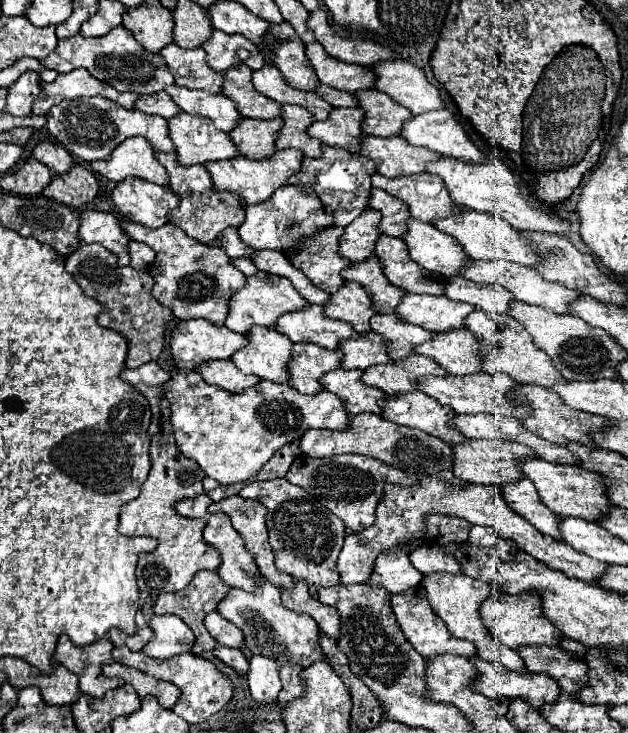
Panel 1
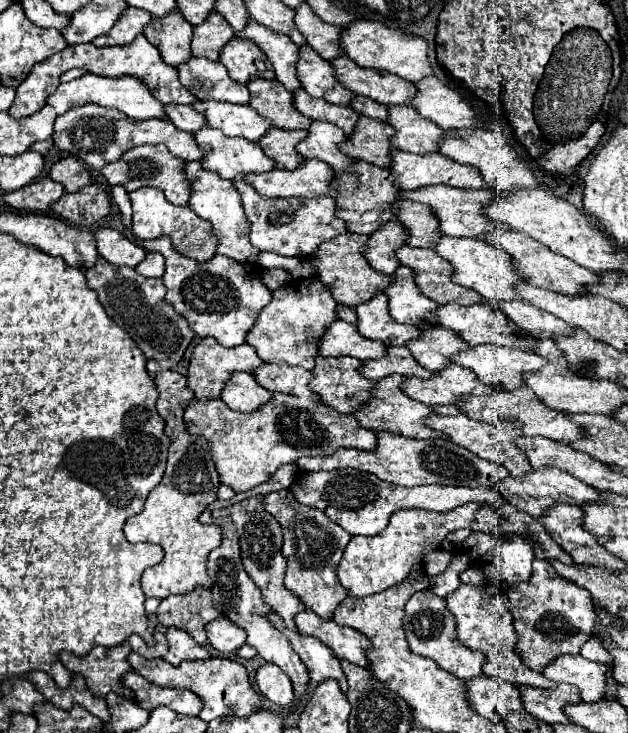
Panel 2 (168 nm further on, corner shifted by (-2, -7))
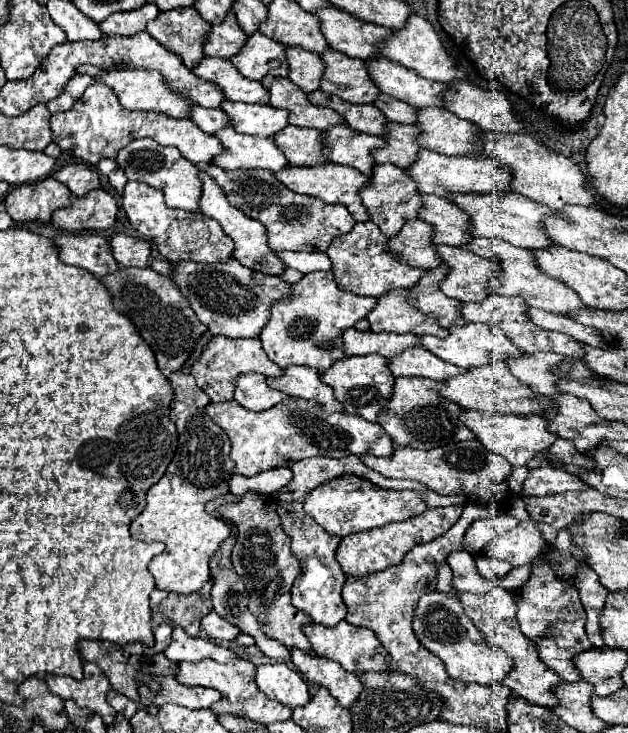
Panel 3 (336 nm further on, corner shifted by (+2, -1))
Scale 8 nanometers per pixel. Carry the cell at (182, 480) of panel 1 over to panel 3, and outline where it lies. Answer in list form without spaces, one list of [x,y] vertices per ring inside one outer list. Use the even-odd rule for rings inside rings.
[[[172,372],[168,374],[168,382],[172,386],[172,402],[170,402],[170,420],[176,424],[178,428],[178,448],[176,454],[172,458],[172,462],[168,464],[168,470],[164,474],[164,478],[160,478],[146,494],[146,506],[142,510],[142,514],[138,518],[132,520],[130,524],[130,534],[136,540],[142,542],[164,542],[166,548],[162,554],[158,554],[156,558],[152,558],[148,570],[154,576],[156,588],[164,590],[164,592],[180,592],[180,594],[190,594],[200,590],[208,580],[210,580],[210,570],[208,570],[208,560],[210,556],[216,552],[216,548],[220,546],[222,540],[228,538],[230,534],[230,526],[224,520],[218,520],[210,514],[204,512],[204,504],[208,500],[214,500],[216,496],[222,496],[228,492],[228,478],[232,476],[232,468],[234,462],[230,460],[230,440],[224,434],[224,430],[212,422],[212,418],[208,418],[204,414],[204,406],[210,402],[208,396],[196,386],[192,374],[186,372]]]

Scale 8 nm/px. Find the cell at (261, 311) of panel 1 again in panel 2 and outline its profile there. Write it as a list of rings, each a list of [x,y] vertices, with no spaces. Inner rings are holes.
[[[320,278],[294,280],[292,284],[274,290],[272,302],[262,308],[252,332],[248,332],[248,344],[256,348],[264,362],[286,362],[290,366],[302,366],[306,370],[314,368],[318,354],[318,344],[326,328],[338,320],[338,302],[332,298],[330,290]]]

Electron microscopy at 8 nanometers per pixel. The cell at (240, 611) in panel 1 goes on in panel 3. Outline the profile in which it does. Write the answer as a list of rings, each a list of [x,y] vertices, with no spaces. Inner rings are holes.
[[[290,650],[292,664],[298,672],[318,686],[328,688],[328,692],[346,708],[354,704],[358,694],[362,692],[362,684],[356,674],[346,672],[338,662],[330,658],[320,658],[318,654],[304,654],[302,650]]]

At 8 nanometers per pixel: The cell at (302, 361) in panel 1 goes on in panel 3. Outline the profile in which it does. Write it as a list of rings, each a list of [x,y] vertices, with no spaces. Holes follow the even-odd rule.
[[[370,354],[370,356],[348,356],[336,360],[334,366],[330,366],[326,372],[320,374],[320,382],[328,384],[334,390],[334,396],[344,406],[344,412],[358,414],[368,422],[376,422],[380,408],[388,402],[392,394],[394,376],[388,370],[388,360],[384,356]]]

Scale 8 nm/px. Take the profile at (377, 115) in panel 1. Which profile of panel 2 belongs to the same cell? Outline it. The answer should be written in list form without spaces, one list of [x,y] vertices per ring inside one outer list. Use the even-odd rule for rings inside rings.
[[[390,106],[388,124],[396,128],[392,146],[398,150],[428,154],[438,152],[438,144],[444,138],[444,130],[428,118],[422,118],[412,106]]]

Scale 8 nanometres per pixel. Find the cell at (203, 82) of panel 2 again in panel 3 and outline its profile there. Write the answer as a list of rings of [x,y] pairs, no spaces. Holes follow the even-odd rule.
[[[202,58],[198,66],[192,68],[198,78],[204,78],[220,90],[224,90],[226,100],[252,102],[252,104],[268,104],[268,92],[260,82],[244,78],[230,60],[224,58]]]

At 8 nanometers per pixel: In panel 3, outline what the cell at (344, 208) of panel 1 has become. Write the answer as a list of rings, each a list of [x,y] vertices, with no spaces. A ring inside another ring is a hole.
[[[376,164],[372,168],[372,176],[364,190],[360,190],[360,200],[368,210],[370,220],[382,230],[384,236],[396,234],[406,220],[416,218],[418,208],[422,204],[420,194],[416,190],[416,182],[404,172],[404,168],[396,168],[392,164]]]

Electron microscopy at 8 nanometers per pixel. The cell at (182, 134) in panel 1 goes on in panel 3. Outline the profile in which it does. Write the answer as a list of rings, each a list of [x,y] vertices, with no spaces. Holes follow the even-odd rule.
[[[232,126],[216,132],[218,140],[224,146],[224,152],[218,154],[212,164],[224,170],[238,168],[268,168],[278,172],[288,166],[284,154],[276,148],[272,138],[252,138],[250,134],[240,134]]]

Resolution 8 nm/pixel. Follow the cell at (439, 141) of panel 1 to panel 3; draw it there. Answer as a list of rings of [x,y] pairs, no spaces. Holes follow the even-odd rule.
[[[480,132],[482,156],[496,158],[512,174],[512,190],[528,196],[534,202],[546,204],[550,208],[562,208],[564,204],[594,204],[594,194],[584,188],[584,176],[580,168],[566,156],[550,152],[538,140],[526,134],[500,134],[500,132]]]

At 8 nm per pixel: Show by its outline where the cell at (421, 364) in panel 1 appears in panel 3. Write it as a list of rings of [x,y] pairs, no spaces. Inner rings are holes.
[[[492,362],[488,366],[472,366],[460,376],[448,378],[448,382],[442,382],[442,388],[438,394],[446,400],[452,400],[460,408],[474,408],[474,410],[494,410],[494,412],[506,412],[506,414],[540,414],[544,406],[550,404],[548,398],[534,394],[528,386],[518,382],[508,366],[504,362]],[[538,398],[540,402],[534,402]]]

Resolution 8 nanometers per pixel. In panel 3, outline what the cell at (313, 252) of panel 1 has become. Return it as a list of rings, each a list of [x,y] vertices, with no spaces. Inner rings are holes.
[[[356,222],[356,226],[348,234],[342,234],[340,238],[332,240],[332,246],[328,246],[326,254],[332,260],[332,272],[336,274],[336,284],[342,290],[360,296],[378,298],[394,288],[410,288],[424,274],[424,270],[400,262],[396,254],[386,250],[386,236],[374,222]]]

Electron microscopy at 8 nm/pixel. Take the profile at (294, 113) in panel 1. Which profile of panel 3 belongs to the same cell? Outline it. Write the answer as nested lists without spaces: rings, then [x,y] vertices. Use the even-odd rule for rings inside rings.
[[[344,124],[332,126],[332,130],[324,134],[324,154],[330,158],[330,162],[352,166],[364,176],[372,174],[374,160],[370,152],[384,144],[384,138],[350,130]]]

